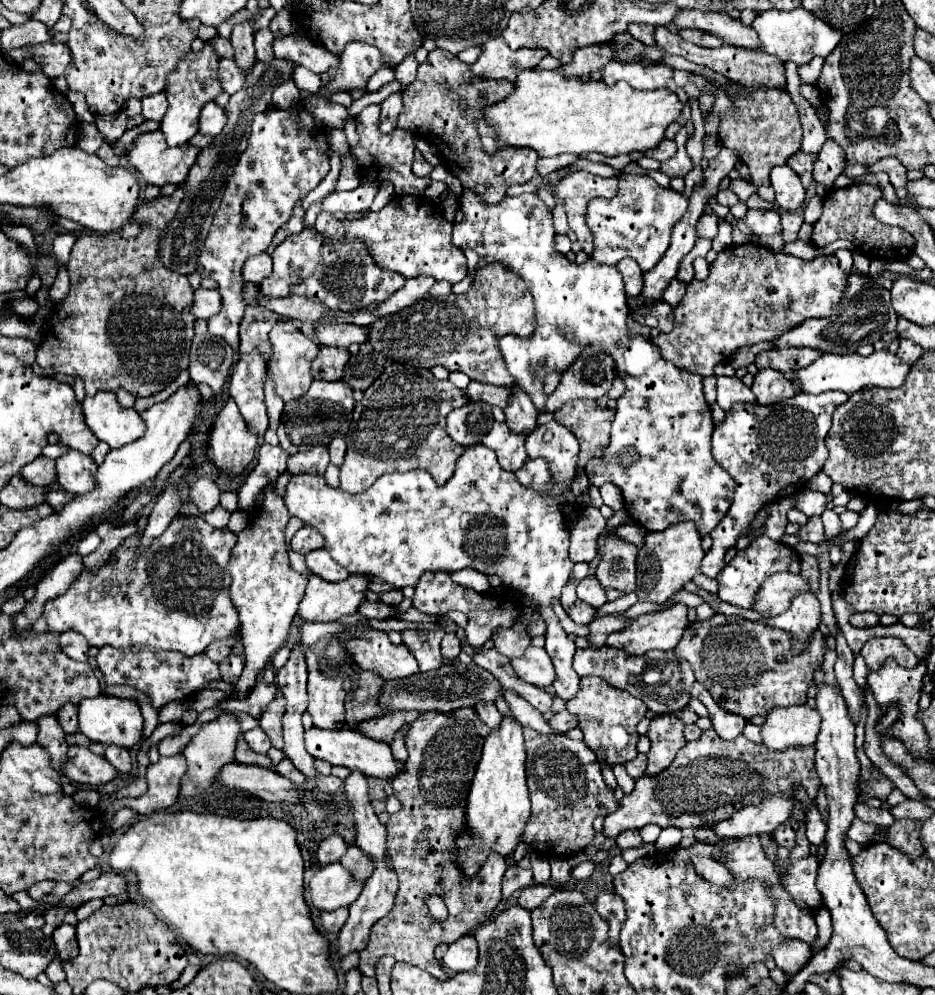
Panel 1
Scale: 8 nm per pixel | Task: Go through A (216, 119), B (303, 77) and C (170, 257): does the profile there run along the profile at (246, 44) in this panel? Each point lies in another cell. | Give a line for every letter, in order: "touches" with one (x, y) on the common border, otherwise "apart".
A: apart
B: apart
C: touches (252, 69)

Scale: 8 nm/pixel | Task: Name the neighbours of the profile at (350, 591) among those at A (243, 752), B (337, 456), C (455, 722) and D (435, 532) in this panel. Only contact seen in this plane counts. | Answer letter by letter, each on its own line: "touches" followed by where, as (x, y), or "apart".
A: apart
B: apart
C: apart
D: touches (360, 574)

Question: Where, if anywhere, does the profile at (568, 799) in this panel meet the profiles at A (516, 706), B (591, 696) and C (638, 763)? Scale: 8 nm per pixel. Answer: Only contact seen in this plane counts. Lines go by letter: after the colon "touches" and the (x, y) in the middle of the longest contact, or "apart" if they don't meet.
A: touches (538, 731)
B: touches (591, 751)
C: apart

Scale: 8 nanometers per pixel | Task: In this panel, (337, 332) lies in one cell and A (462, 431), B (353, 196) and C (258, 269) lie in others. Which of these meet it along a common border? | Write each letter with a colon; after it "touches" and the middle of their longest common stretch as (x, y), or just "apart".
A: apart
B: apart
C: apart

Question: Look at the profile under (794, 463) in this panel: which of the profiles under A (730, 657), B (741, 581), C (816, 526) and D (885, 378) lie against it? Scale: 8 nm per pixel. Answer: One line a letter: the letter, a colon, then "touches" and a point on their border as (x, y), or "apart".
A: apart
B: touches (721, 570)
C: apart
D: touches (823, 391)

